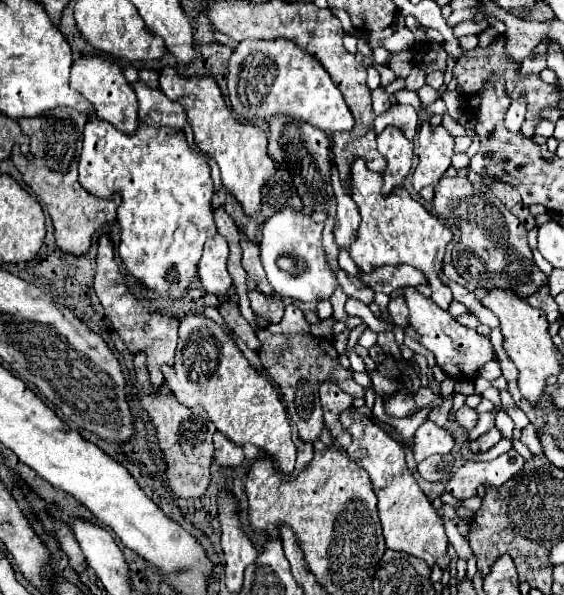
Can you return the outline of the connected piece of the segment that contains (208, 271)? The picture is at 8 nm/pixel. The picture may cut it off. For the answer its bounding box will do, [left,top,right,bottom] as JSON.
[197,235,231,295]

